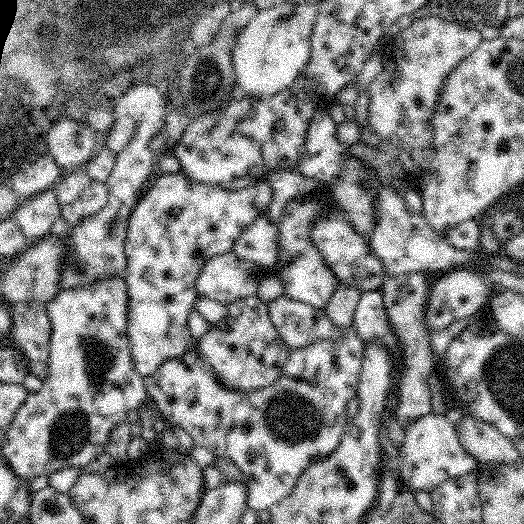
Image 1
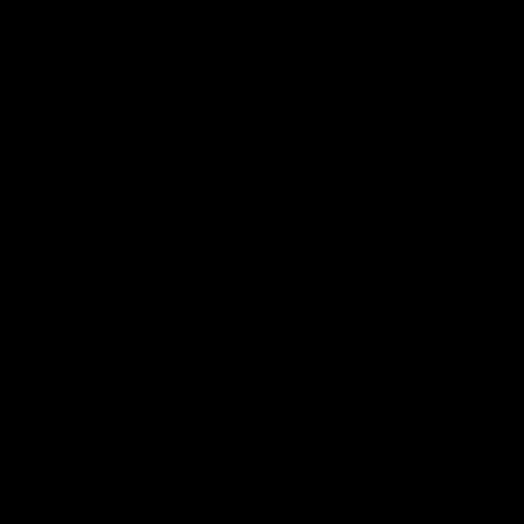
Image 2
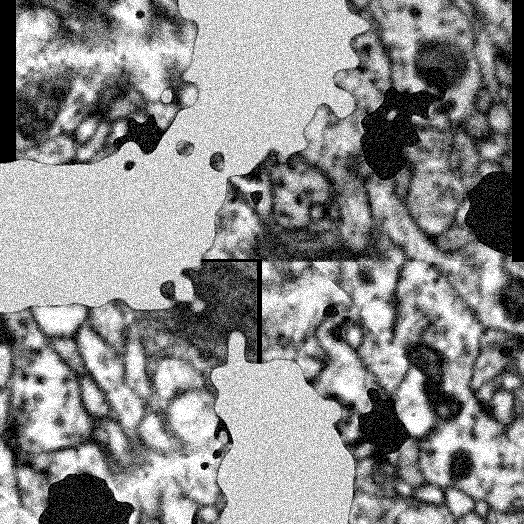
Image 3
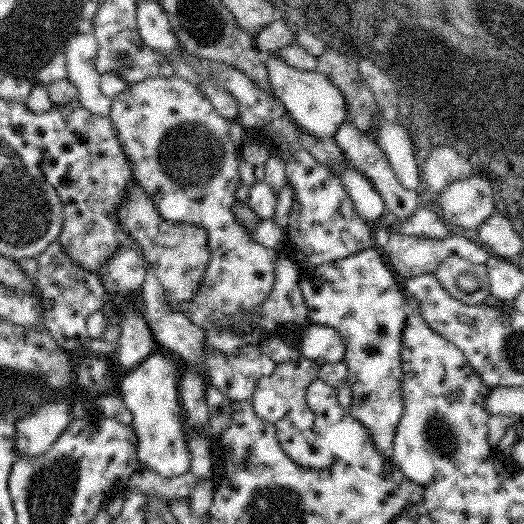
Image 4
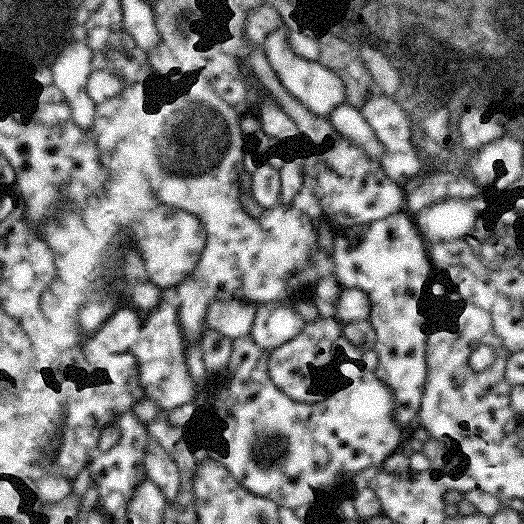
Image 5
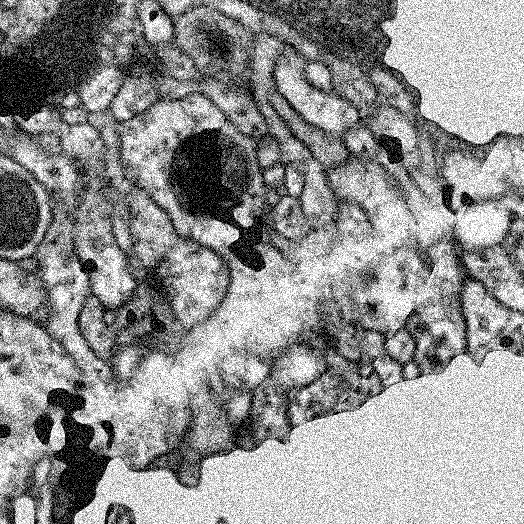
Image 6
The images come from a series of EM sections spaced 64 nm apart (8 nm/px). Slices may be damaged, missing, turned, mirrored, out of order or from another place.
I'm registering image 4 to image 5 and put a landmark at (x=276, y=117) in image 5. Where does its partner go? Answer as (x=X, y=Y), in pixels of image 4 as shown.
(x=276, y=132)

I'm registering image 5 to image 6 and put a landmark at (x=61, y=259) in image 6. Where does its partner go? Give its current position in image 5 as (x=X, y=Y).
(x=25, y=237)

